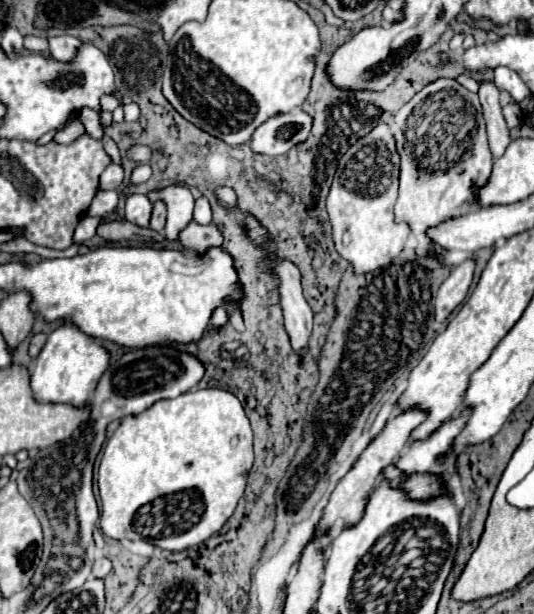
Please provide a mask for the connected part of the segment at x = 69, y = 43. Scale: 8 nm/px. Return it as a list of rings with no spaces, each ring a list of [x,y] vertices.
[[[63,35],[63,37],[49,37],[49,53],[53,55],[53,59],[59,59],[59,61],[67,61],[71,59],[71,55],[75,55],[75,47],[79,47],[79,39],[77,37],[69,37],[69,35]]]

